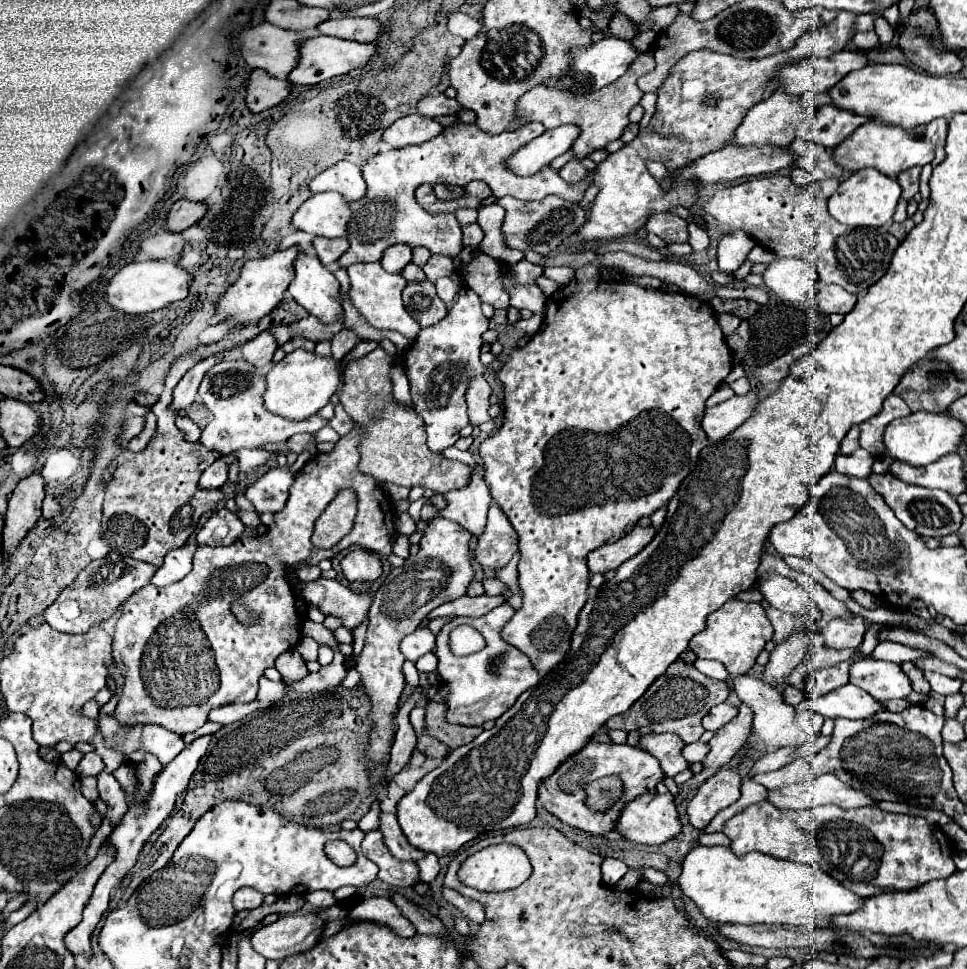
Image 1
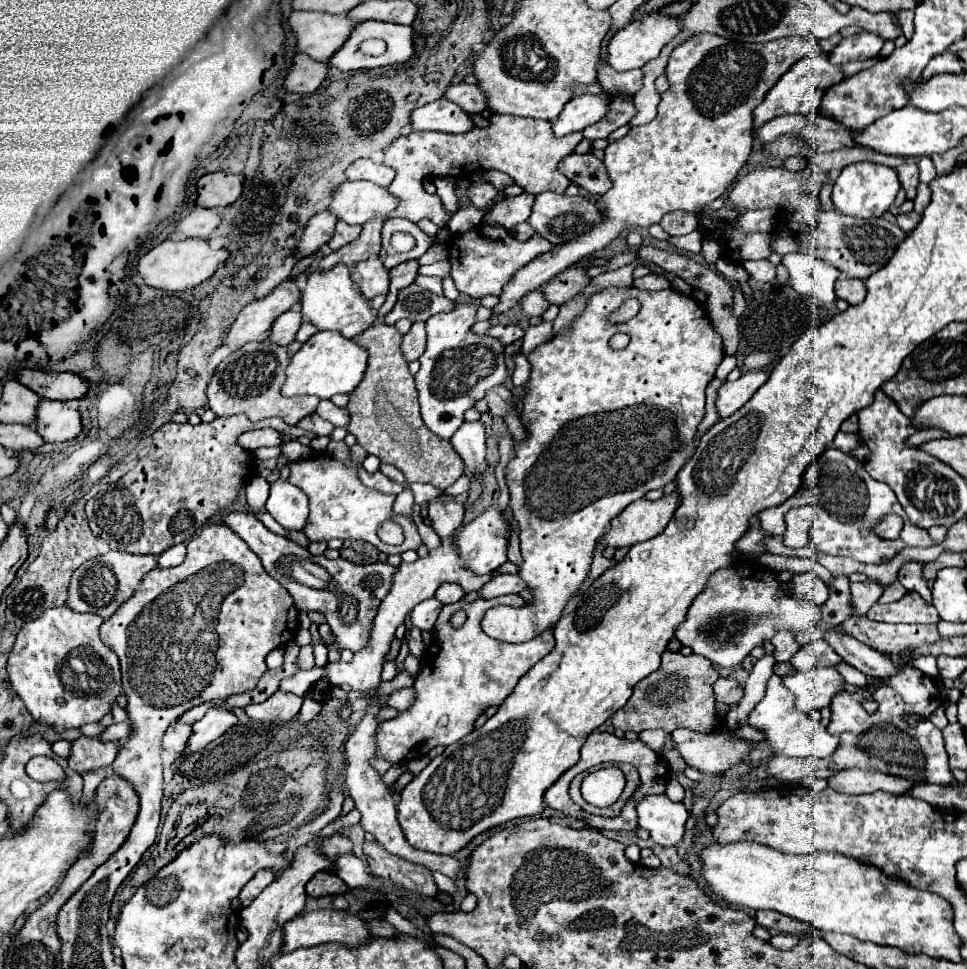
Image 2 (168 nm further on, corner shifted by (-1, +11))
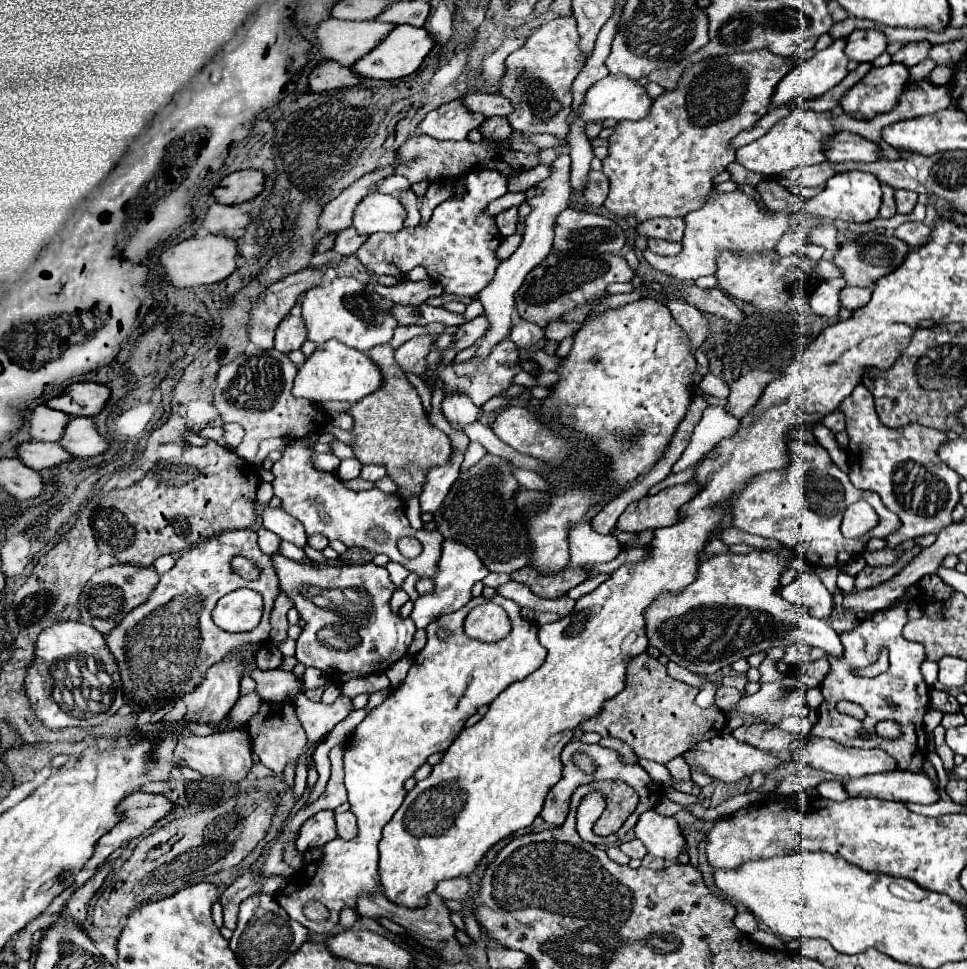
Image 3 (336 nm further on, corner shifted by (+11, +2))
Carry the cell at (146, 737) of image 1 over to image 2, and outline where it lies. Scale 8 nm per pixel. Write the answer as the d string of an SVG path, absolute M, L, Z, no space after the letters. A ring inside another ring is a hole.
M172 724L168 728L168 732L162 738L162 748L164 748L164 754L168 754L170 762L174 762L186 750L186 742L190 734L192 734L192 728L188 724Z

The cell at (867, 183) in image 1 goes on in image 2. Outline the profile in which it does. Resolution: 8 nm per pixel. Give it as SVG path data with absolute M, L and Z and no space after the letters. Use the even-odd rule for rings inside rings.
M856 162L856 164L846 166L840 172L830 198L832 198L834 208L846 216L878 218L894 204L898 190L900 190L900 182L892 168L882 166L882 164L872 164L872 162Z

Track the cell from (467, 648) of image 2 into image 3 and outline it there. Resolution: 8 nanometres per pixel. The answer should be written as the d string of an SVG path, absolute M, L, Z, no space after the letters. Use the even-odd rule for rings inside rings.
M500 595L492 597L492 603L500 605L512 621L512 633L508 635L506 645L482 645L480 641L466 637L462 623L472 607L482 603L484 597L476 597L462 609L442 615L426 627L426 647L414 657L406 681L396 687L382 705L372 709L344 743L348 801L352 813L358 817L360 833L354 841L330 841L324 845L322 859L298 870L278 895L278 903L286 913L304 927L320 935L334 933L340 909L346 905L354 907L360 893L372 893L376 889L378 841L382 839L382 827L404 801L404 781L426 763L428 755L444 753L478 707L490 705L510 683L526 679L544 663L546 649L538 641L538 625L522 619L520 607ZM438 627L450 629L446 641L436 637ZM310 901L326 905L330 911L328 921L310 921L304 915L304 905Z

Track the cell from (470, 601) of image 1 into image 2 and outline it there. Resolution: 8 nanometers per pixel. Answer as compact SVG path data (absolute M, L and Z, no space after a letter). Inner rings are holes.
M500 574L492 582L488 582L480 590L480 594L482 598L496 598L502 594L520 594L522 590L528 590L528 586L518 574Z

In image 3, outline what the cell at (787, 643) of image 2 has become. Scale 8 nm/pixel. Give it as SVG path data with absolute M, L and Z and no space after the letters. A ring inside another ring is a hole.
M766 657L766 659L760 663L758 671L762 673L762 681L776 681L776 679L782 679L782 677L784 677L782 673L778 673L776 661L770 659L770 657Z

